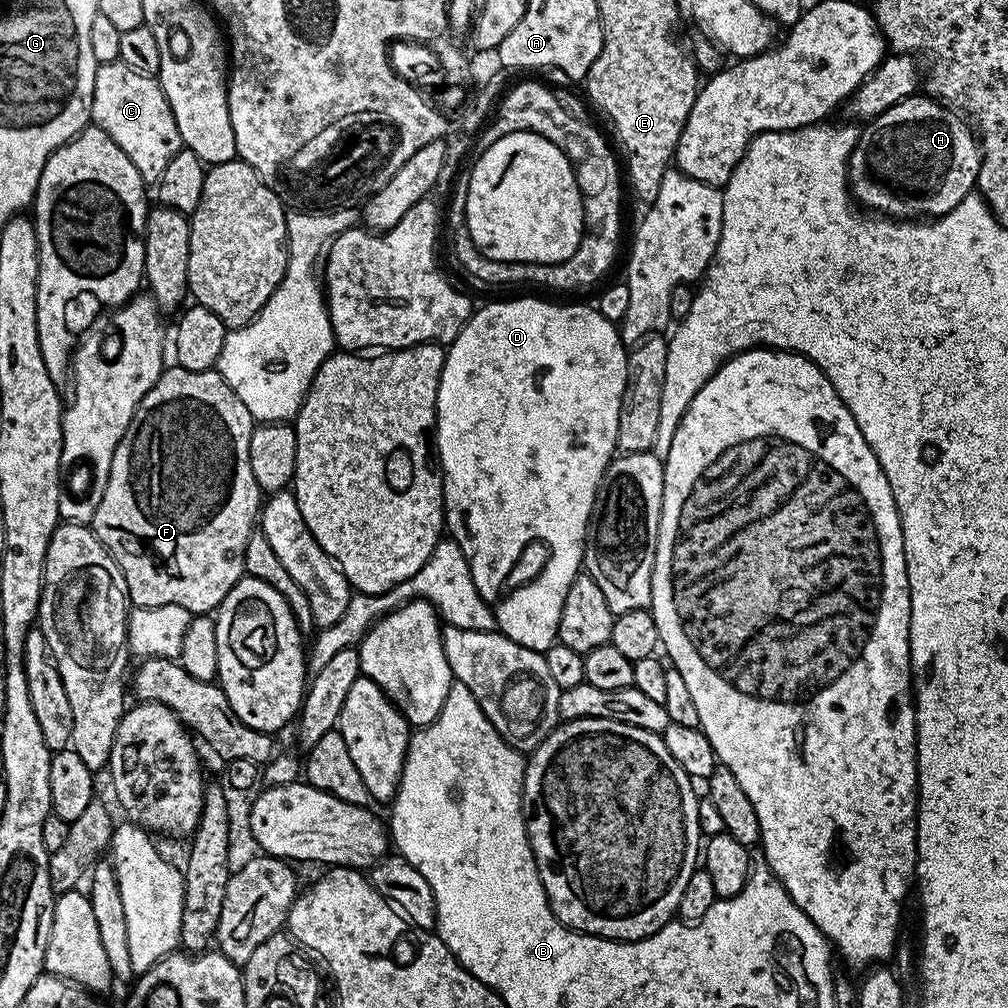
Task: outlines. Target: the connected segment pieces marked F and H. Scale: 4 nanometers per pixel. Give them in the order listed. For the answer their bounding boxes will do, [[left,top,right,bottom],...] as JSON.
[[91,366,262,614],[848,94,982,220]]

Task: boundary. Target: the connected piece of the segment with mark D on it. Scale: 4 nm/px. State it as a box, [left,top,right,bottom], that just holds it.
[434,296,628,652]

